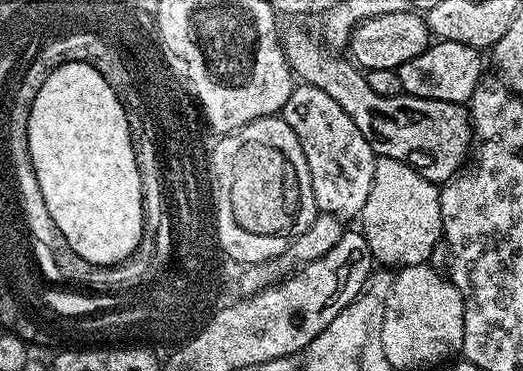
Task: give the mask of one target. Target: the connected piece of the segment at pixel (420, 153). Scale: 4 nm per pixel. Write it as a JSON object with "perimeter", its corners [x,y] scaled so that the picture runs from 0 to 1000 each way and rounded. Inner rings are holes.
{"perimeter":[[[543,73],[535,86],[535,119],[547,143],[551,178],[576,226],[616,240],[656,299],[669,326],[685,337],[692,369],[723,423],[751,426],[790,450],[818,491],[847,499],[889,458],[906,396],[902,315],[885,278],[822,272],[807,261],[774,256],[730,261],[707,240],[702,199],[683,181],[671,156],[644,143],[637,129],[604,105],[574,73]]]}

